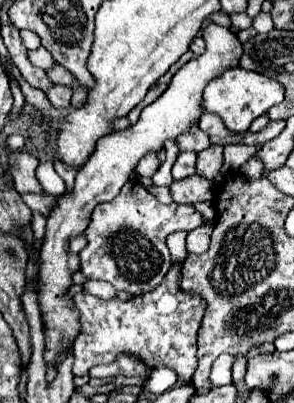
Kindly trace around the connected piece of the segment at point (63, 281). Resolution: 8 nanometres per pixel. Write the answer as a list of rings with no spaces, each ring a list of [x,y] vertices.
[[[209,24],[203,30],[203,40],[207,42],[207,50],[187,62],[171,80],[169,88],[157,98],[151,106],[143,108],[141,118],[137,124],[133,124],[129,130],[113,132],[111,136],[105,136],[99,140],[93,156],[89,162],[77,172],[73,194],[59,196],[57,204],[53,206],[49,218],[47,218],[47,232],[45,242],[41,246],[39,254],[39,306],[43,312],[43,334],[45,334],[45,364],[47,364],[47,382],[51,384],[57,376],[57,364],[61,356],[69,352],[75,338],[81,332],[79,322],[79,310],[75,308],[73,296],[69,296],[69,288],[73,286],[73,274],[81,270],[81,262],[77,254],[71,254],[69,250],[69,238],[81,234],[91,218],[91,212],[101,202],[111,202],[123,188],[123,184],[129,180],[129,174],[133,172],[135,164],[147,154],[163,148],[163,142],[167,138],[177,138],[181,132],[185,132],[193,122],[201,116],[201,102],[203,102],[203,88],[207,86],[207,80],[219,76],[223,68],[233,68],[239,62],[239,56],[243,54],[243,48],[237,40],[237,36],[223,26]]]

